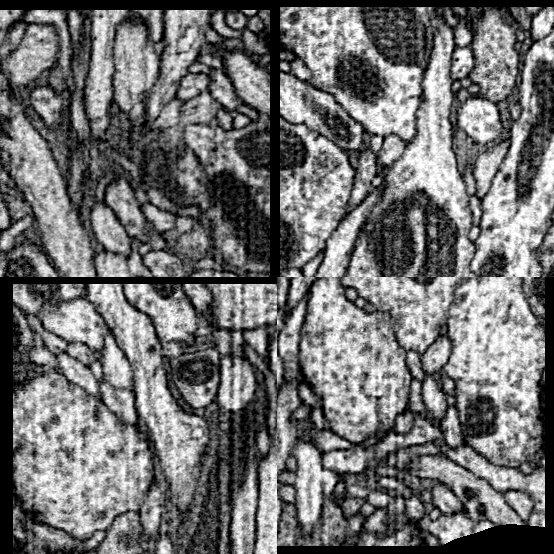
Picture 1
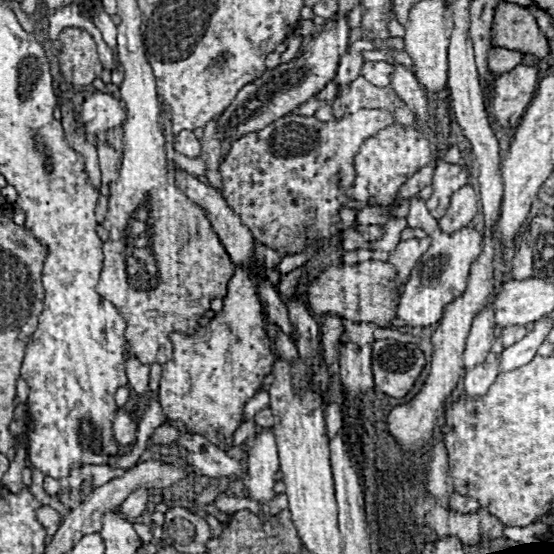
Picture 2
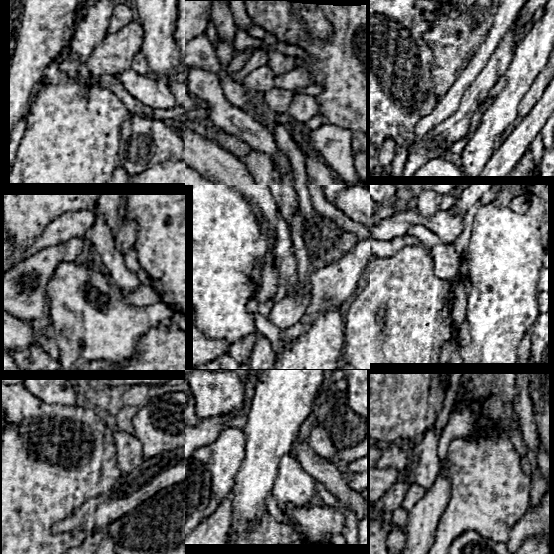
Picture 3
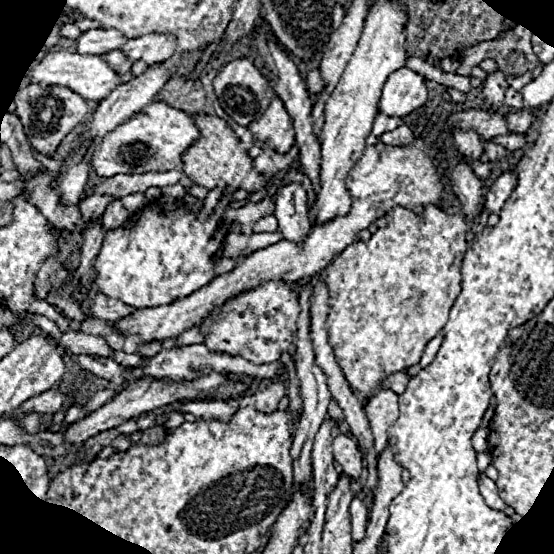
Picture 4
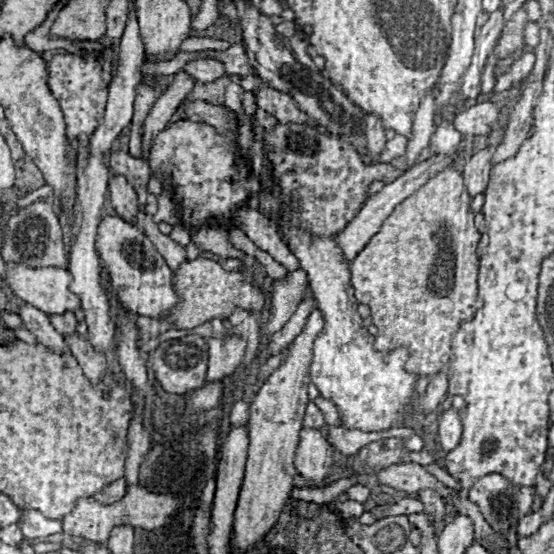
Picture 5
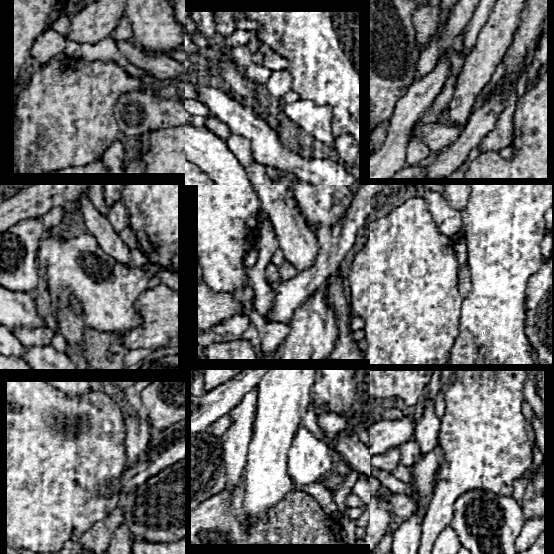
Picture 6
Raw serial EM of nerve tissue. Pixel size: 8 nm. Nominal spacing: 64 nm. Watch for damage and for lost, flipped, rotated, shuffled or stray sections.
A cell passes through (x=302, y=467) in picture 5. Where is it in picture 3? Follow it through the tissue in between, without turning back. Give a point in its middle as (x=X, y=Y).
(x=295, y=486)

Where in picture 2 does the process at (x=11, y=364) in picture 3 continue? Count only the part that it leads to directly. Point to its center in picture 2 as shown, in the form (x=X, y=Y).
(x=516, y=356)

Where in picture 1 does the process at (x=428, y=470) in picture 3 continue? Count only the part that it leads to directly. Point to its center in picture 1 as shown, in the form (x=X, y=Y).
(x=450, y=426)

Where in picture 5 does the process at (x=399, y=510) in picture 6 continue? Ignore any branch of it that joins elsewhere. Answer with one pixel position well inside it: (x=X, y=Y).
(x=434, y=505)

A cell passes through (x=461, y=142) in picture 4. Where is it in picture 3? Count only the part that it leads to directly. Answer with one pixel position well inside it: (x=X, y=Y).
(x=392, y=500)

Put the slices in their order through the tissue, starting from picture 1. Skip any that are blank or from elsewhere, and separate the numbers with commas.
1, 2, 5, 4, 6, 3

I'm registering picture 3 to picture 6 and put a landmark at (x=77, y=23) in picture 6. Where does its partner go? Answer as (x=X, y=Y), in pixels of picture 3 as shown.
(x=89, y=56)

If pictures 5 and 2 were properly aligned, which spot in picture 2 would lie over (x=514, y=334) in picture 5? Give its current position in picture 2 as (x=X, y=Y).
(x=66, y=323)

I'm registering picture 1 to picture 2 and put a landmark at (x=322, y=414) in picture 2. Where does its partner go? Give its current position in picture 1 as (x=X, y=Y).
(x=269, y=422)

